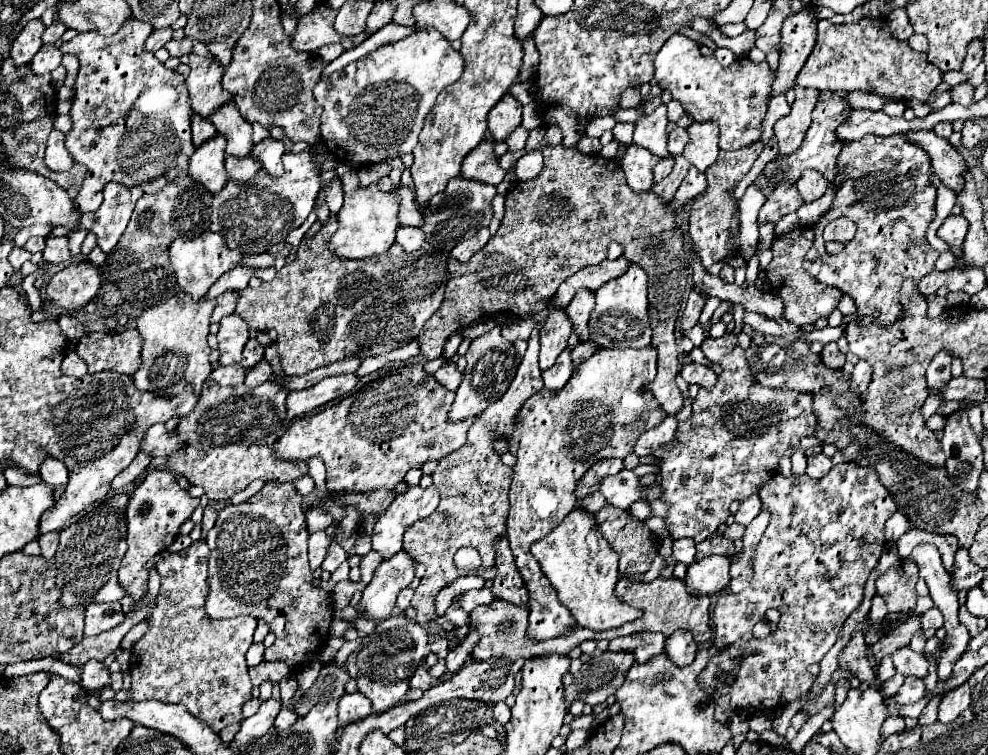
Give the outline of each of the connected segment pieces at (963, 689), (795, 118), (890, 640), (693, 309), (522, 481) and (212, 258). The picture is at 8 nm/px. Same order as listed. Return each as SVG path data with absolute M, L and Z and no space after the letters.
M960 685L958 689L952 689L944 695L942 705L940 705L940 713L938 713L938 721L942 723L950 723L952 719L956 719L966 707L970 705L970 685Z
M796 87L796 101L792 105L790 115L782 117L774 125L774 133L780 145L780 153L794 153L804 141L804 135L812 123L812 111L820 99L818 89L802 89Z
M920 615L908 619L908 621L902 623L902 625L898 625L894 631L886 633L878 643L874 643L874 645L870 647L870 653L872 653L874 659L876 659L874 667L880 665L882 657L892 655L892 653L894 653L896 649L900 649L900 647L906 647L916 631L920 631Z
M692 291L690 297L688 297L684 315L682 315L682 319L680 319L680 327L682 327L682 331L688 331L688 329L692 329L692 327L698 323L698 317L700 317L702 309L704 309L704 297L698 295L696 291Z
M648 345L648 347L644 347L644 349L600 349L594 357L590 357L588 361L584 361L582 365L578 365L576 369L574 369L574 373L572 373L572 377L570 377L570 381L560 389L560 391L550 391L550 389L546 389L546 387L542 387L538 393L534 393L524 405L522 405L522 409L518 411L518 417L516 417L516 437L508 437L510 439L510 443L508 443L508 451L518 459L516 461L516 465L514 465L514 479L512 479L512 487L510 487L510 513L508 513L508 539L510 539L510 549L512 549L512 553L514 553L514 559L516 559L516 565L518 565L518 569L520 569L520 573L522 573L522 579L524 579L524 583L526 583L526 587L528 587L528 591L530 591L530 601L528 601L528 605L530 605L530 627L528 627L528 637L530 639L550 639L550 637L558 637L558 633L562 633L562 629L568 629L568 627L576 627L576 621L574 621L574 617L570 615L570 611L566 609L566 607L562 607L560 605L560 601L558 601L558 595L554 593L554 589L552 589L552 585L550 585L550 581L546 579L546 575L542 573L542 569L540 569L540 565L538 565L538 561L532 557L532 553L530 553L530 545L534 543L534 541L538 541L538 539L542 539L546 533L550 533L574 507L576 507L576 495L574 495L574 491L576 491L576 485L578 485L578 481L584 477L584 473L596 463L596 461L602 461L602 459L612 459L612 457L620 457L620 459L624 459L628 453L632 453L632 449L634 449L634 443L636 443L636 439L642 435L642 433L646 433L648 429L652 429L652 427L656 427L656 425L660 425L662 421L664 421L664 417L666 417L666 413L664 413L664 409L660 407L660 403L654 399L654 395L650 393L650 389L646 389L646 385L648 383L652 383L654 381L654 377L656 377L656 349L652 347L652 345Z
M204 231L202 235L196 235L192 239L176 239L174 245L170 247L170 263L174 267L174 273L178 277L178 285L182 291L190 293L194 301L200 301L212 283L226 271L244 265L244 267L272 267L274 265L274 255L270 253L260 253L260 255L240 255L238 251L230 251L222 237L212 231Z

